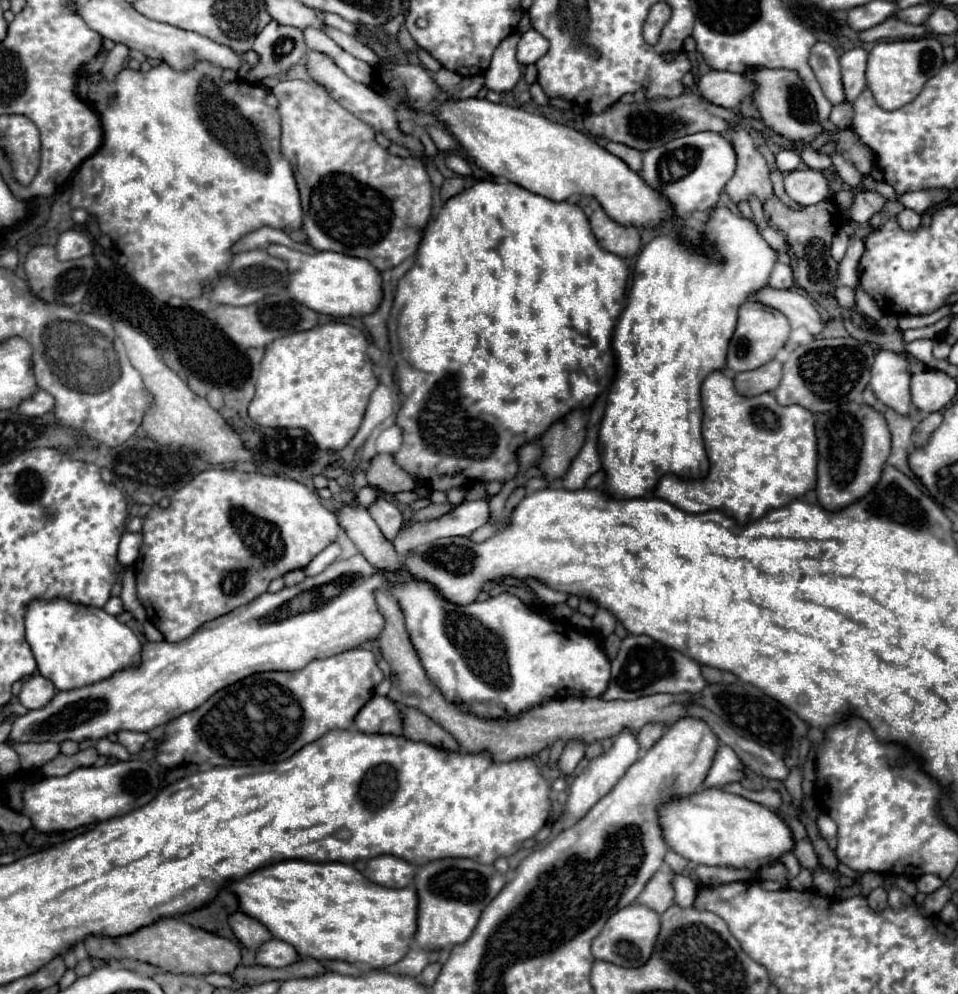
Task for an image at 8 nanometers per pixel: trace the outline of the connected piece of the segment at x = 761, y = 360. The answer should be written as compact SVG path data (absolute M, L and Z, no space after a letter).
M746 301L738 311L738 325L730 339L726 367L734 373L758 369L760 365L772 361L776 357L778 349L784 347L784 343L788 341L788 335L790 335L790 323L778 309L766 307L758 301Z

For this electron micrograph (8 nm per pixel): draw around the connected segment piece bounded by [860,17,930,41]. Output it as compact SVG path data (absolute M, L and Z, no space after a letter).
M896 17L860 33L862 41L878 41L878 39L904 39L904 37L924 37L930 29L926 25L912 25L904 23Z

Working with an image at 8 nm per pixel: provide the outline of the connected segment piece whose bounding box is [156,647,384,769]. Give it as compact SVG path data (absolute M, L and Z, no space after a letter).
M350 649L332 655L324 661L310 661L300 671L268 671L250 675L234 685L228 685L214 693L198 709L184 713L164 725L162 739L156 745L156 761L162 767L178 767L182 763L208 763L208 765L260 765L274 763L292 757L304 745L316 741L332 729L352 727L356 709L372 697L372 691L382 683L384 673L376 665L376 657L366 649Z

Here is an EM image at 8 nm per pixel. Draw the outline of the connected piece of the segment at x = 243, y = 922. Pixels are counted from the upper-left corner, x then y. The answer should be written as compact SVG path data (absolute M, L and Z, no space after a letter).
M236 911L228 917L228 925L230 925L232 933L238 937L238 941L248 949L256 949L256 945L260 945L260 941L272 939L268 929L264 925L260 925L260 921L252 919L240 911Z

